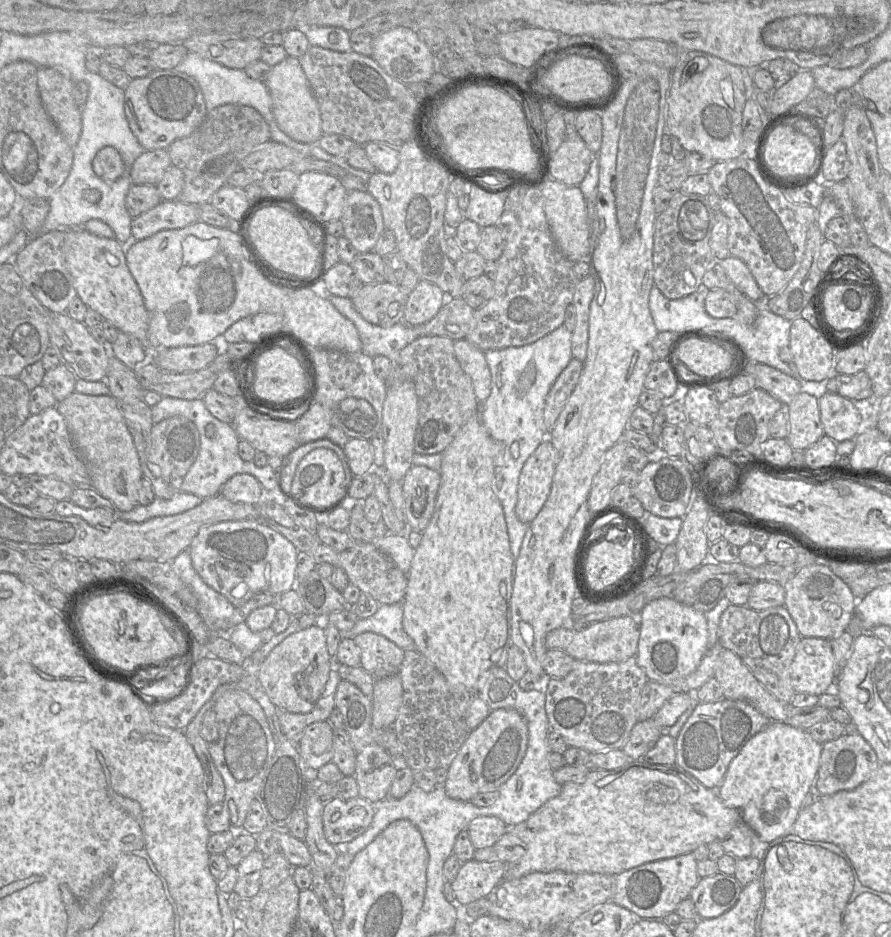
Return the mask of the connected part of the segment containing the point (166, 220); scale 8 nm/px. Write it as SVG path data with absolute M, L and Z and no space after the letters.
M178 199L162 200L155 207L132 219L131 235L142 240L161 230L182 228L198 220L198 205Z

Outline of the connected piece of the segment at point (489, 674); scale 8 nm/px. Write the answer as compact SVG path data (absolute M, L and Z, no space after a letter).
M493 667L484 672L477 684L474 696L481 698L491 711L497 709L514 709L525 719L528 726L528 745L525 756L515 773L499 787L499 797L490 806L480 807L482 816L496 816L508 827L520 824L539 809L549 799L560 794L562 785L553 777L553 769L548 761L551 752L548 744L550 725L545 711L546 694L543 686L524 691L518 682L513 680L504 667Z

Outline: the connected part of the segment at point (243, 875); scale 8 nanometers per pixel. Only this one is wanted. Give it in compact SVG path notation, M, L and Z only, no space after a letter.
M258 849L249 853L238 865L234 892L242 899L251 899L260 893L261 872L265 856Z

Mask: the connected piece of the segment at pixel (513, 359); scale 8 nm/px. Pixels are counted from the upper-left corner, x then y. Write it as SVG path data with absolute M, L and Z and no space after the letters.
M564 325L534 343L485 351L491 371L491 393L480 405L479 418L490 436L503 444L503 457L498 458L493 479L493 492L501 501L507 524L513 556L512 581L516 576L516 563L528 525L521 522L515 512L518 481L529 456L547 438L544 425L546 396L572 357L571 332Z

